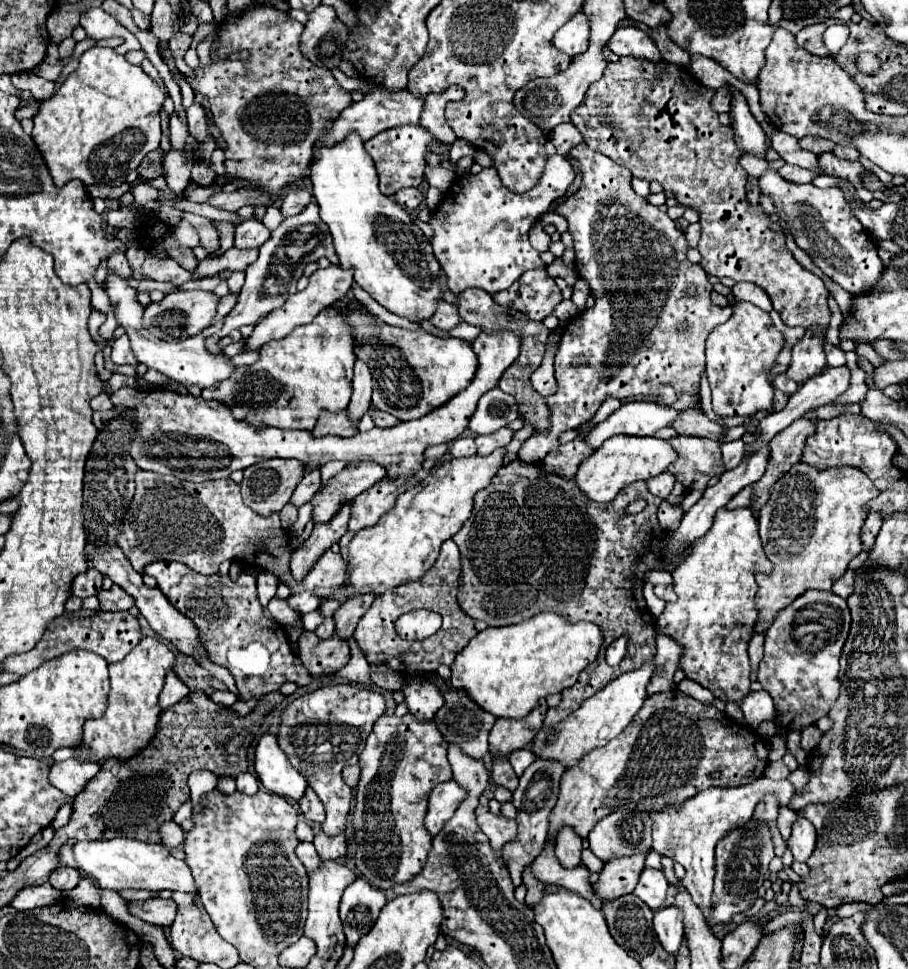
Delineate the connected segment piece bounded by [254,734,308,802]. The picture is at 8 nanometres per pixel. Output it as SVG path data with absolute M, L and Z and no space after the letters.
M264 734L256 746L254 770L266 790L298 802L308 788L306 778L294 770L288 758L278 750L274 734Z

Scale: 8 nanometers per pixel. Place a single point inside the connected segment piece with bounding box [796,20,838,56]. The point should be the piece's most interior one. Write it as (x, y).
(810, 38)

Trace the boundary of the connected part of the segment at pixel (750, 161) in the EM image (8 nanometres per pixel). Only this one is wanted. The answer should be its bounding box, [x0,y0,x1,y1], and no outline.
[740,154,762,176]

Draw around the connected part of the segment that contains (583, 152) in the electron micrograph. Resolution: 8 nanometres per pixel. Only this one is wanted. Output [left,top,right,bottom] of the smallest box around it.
[518,142,732,464]

